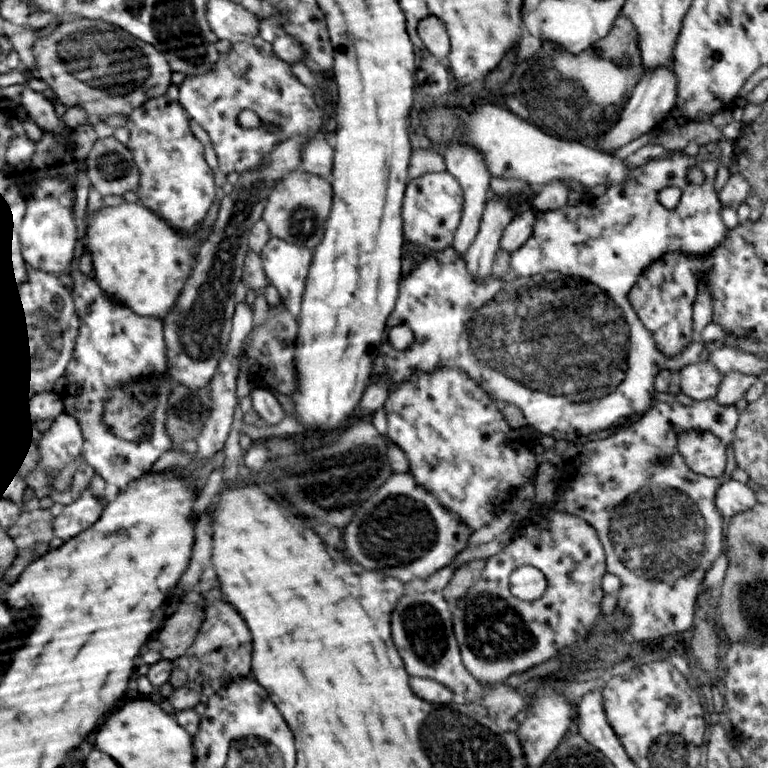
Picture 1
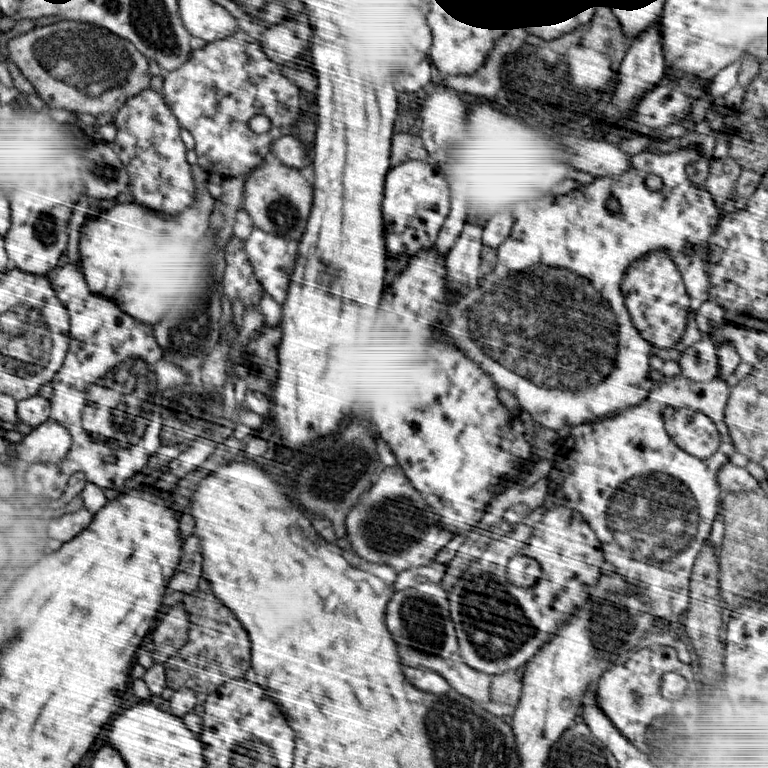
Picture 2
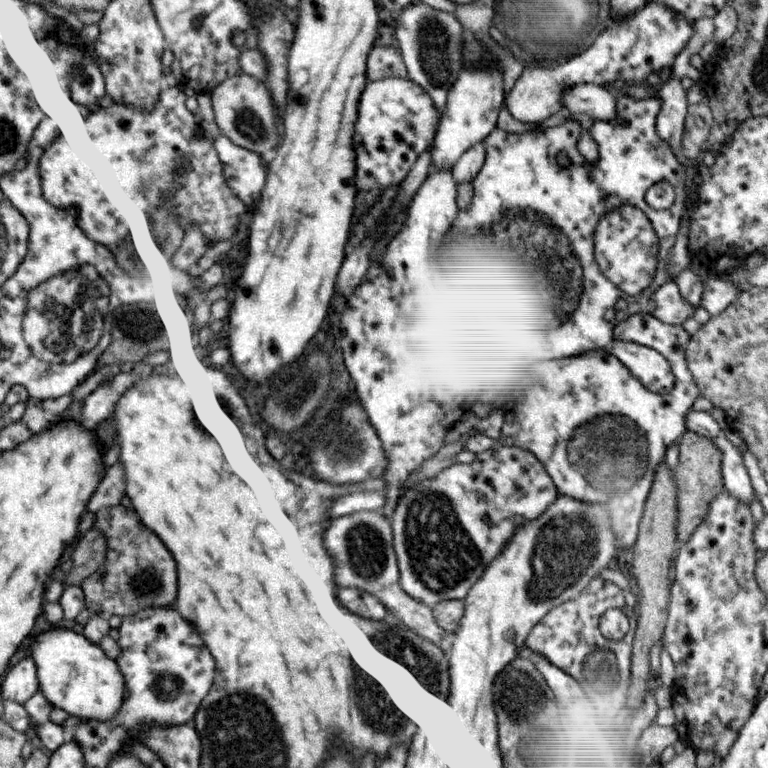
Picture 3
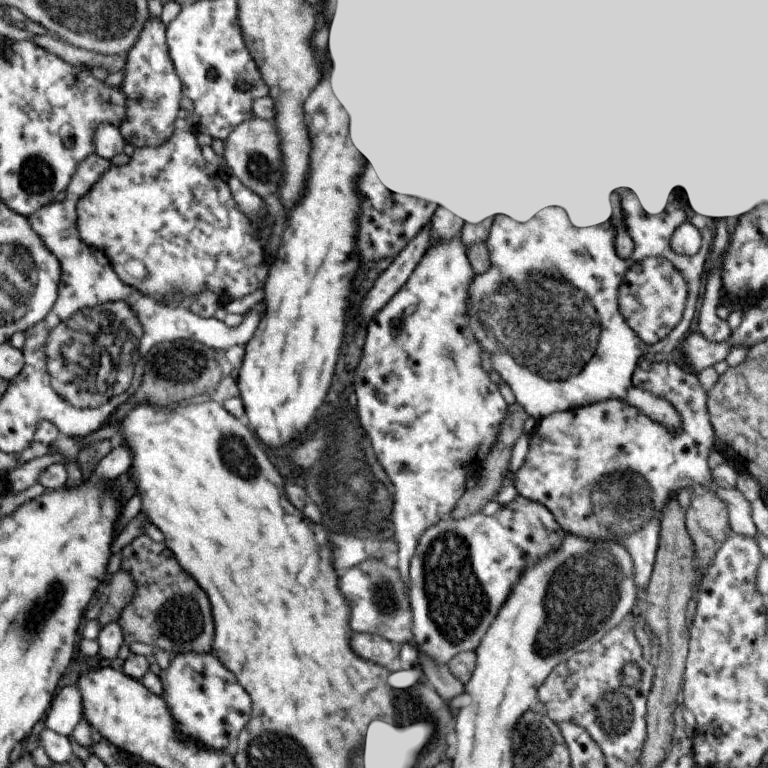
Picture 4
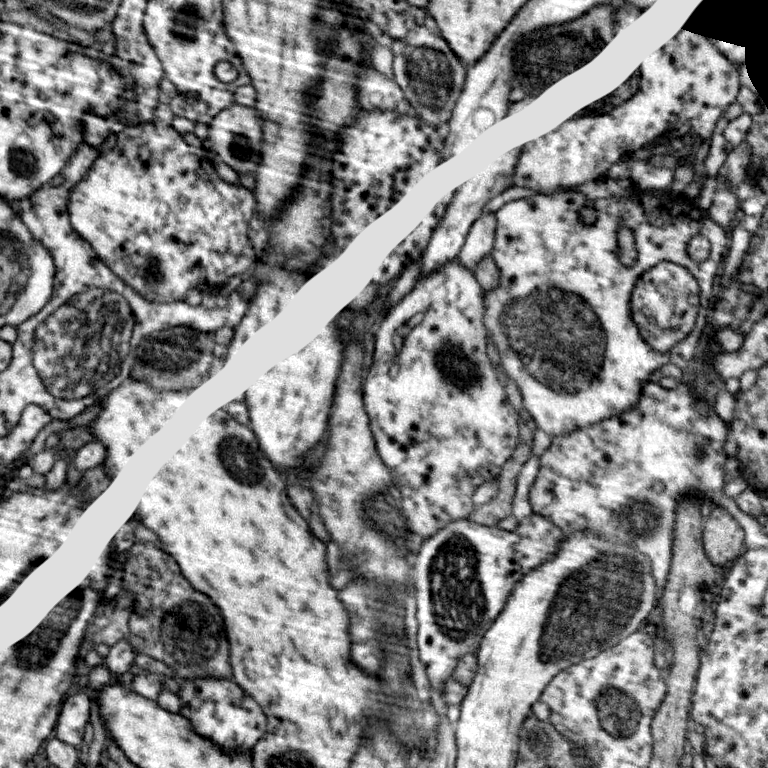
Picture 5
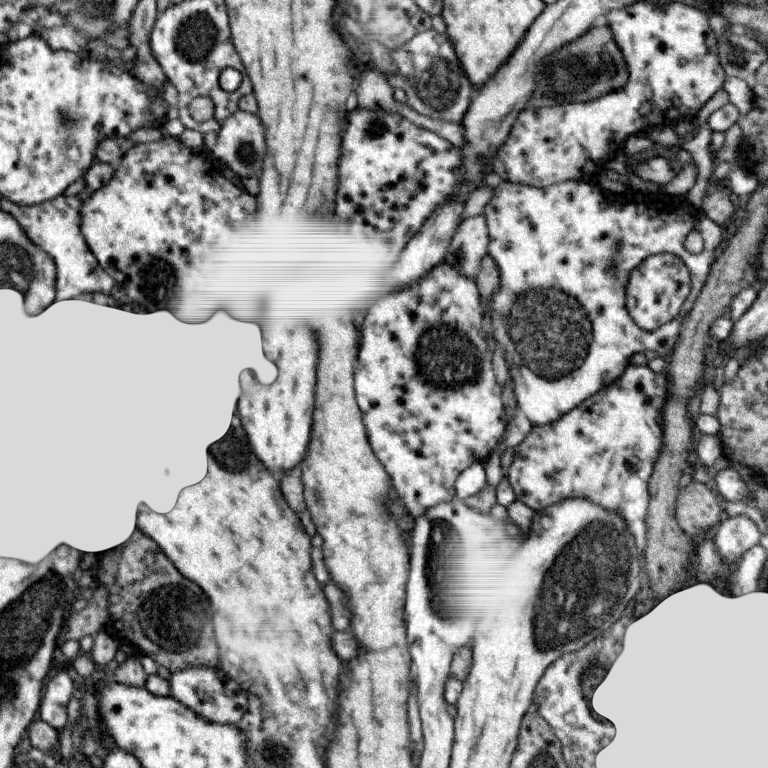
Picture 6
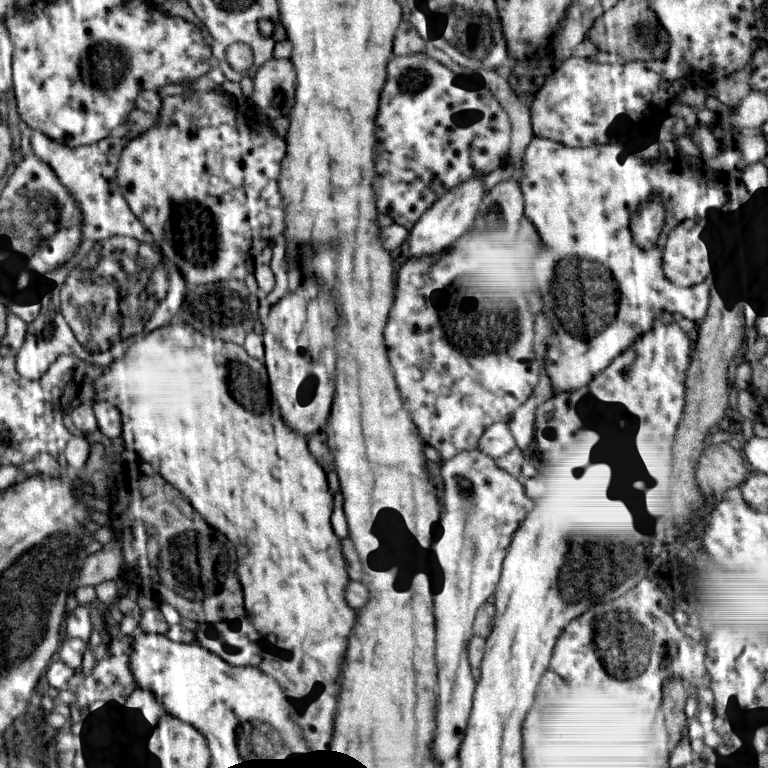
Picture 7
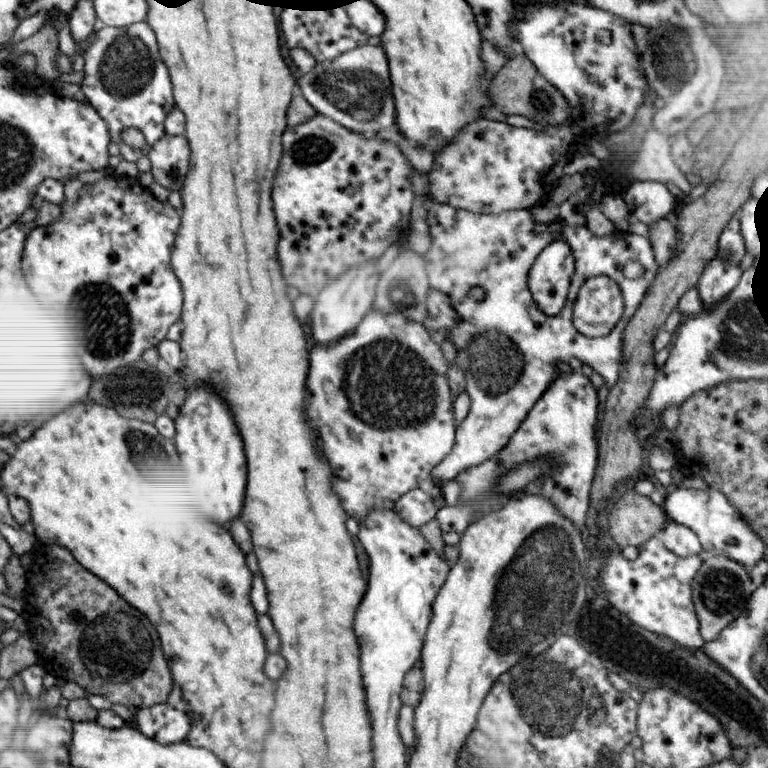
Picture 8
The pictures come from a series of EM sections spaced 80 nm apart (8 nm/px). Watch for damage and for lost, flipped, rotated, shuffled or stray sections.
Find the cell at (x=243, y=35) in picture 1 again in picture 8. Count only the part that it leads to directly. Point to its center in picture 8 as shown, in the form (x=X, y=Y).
(x=117, y=4)

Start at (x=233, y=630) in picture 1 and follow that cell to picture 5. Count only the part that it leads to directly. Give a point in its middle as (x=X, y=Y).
(x=170, y=621)

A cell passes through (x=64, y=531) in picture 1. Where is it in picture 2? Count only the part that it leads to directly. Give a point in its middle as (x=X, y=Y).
(x=66, y=528)

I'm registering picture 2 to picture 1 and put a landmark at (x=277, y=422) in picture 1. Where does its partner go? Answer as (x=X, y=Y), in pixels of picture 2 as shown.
(x=271, y=419)

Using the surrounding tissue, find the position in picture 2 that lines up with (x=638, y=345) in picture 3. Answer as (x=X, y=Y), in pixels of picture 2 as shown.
(x=675, y=402)

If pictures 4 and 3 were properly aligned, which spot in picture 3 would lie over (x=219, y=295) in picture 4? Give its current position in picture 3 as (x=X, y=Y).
(x=200, y=245)

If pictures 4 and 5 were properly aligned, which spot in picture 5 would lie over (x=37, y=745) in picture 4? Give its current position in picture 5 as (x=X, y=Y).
(x=49, y=759)

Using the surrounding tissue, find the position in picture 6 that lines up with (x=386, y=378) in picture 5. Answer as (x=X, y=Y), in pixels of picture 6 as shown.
(x=376, y=367)

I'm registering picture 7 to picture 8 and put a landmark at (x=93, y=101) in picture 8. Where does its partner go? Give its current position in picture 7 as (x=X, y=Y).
(x=198, y=17)

